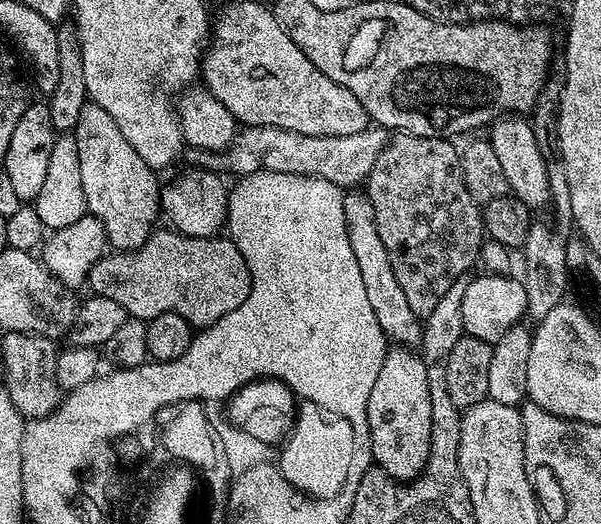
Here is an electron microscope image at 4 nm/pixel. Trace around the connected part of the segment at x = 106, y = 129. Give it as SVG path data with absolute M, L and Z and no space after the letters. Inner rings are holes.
M89 100L83 105L73 135L76 140L77 161L80 164L81 191L84 193L86 213L101 220L108 243L116 251L135 250L138 246L144 246L153 233L151 225L154 224L155 217L160 217L161 214L161 183L155 179L156 171L149 164L145 164L133 144L129 144L129 140L121 136L121 128L113 124L113 116L109 116L109 112L105 112L105 108L95 102Z

